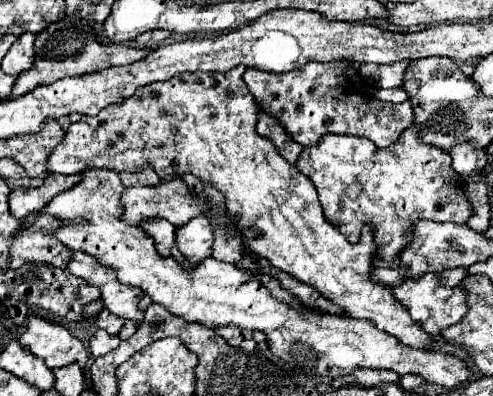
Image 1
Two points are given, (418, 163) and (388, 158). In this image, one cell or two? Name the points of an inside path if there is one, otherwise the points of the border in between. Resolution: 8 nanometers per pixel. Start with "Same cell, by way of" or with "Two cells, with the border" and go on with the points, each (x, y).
Same cell, by way of (401, 169)

